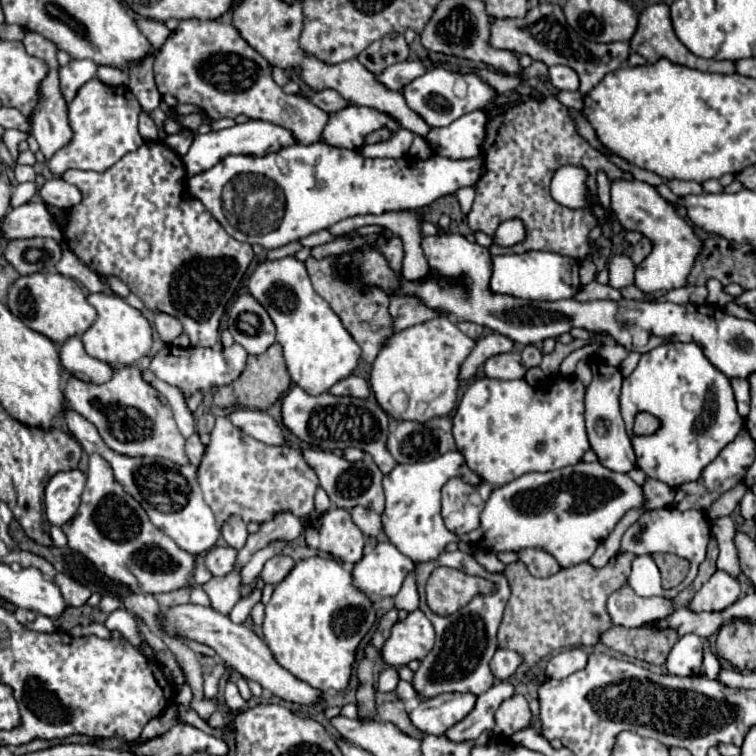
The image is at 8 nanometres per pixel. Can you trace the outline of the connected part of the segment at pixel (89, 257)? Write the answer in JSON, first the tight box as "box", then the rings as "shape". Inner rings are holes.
{"box":[62,141,254,347],"shape":[[[146,141],[104,173],[70,169],[62,179],[82,191],[82,203],[68,209],[68,221],[64,225],[64,239],[72,253],[98,275],[114,275],[122,279],[134,295],[138,293],[148,309],[178,317],[194,347],[214,347],[218,343],[220,317],[228,301],[234,297],[254,253],[250,245],[230,237],[198,199],[184,193],[186,169],[182,159],[162,141]],[[138,241],[146,241],[150,245],[148,257],[136,257],[134,245]]]}

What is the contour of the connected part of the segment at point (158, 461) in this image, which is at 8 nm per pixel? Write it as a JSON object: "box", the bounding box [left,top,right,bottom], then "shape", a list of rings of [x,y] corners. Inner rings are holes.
{"box":[64,409,220,555],"shape":[[[66,409],[64,419],[74,439],[82,445],[82,449],[88,455],[98,451],[110,463],[114,471],[114,481],[120,483],[122,489],[142,505],[150,521],[158,529],[162,529],[170,539],[174,539],[180,545],[180,549],[192,555],[200,555],[210,551],[216,545],[220,537],[220,529],[216,525],[212,509],[202,499],[194,465],[176,465],[174,461],[162,459],[162,457],[128,457],[122,453],[116,453],[102,441],[98,429],[82,415],[74,413],[72,409]]]}

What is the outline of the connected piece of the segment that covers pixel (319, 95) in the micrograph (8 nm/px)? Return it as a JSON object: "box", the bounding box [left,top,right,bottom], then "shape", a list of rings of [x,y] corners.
{"box":[310,89,348,113],"shape":[[[324,89],[324,91],[316,91],[310,99],[316,107],[320,107],[322,111],[326,113],[332,113],[332,111],[338,111],[338,109],[344,109],[348,105],[346,99],[342,99],[334,89]]]}

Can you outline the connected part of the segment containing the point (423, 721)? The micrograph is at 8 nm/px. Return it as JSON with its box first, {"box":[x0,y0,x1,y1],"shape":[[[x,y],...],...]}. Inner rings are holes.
{"box":[410,693,476,735],"shape":[[[442,693],[438,697],[432,697],[430,701],[420,701],[420,705],[410,711],[410,721],[424,735],[440,735],[450,725],[456,725],[458,721],[462,721],[462,717],[466,717],[470,709],[474,709],[474,701],[476,697],[470,693]]]}

